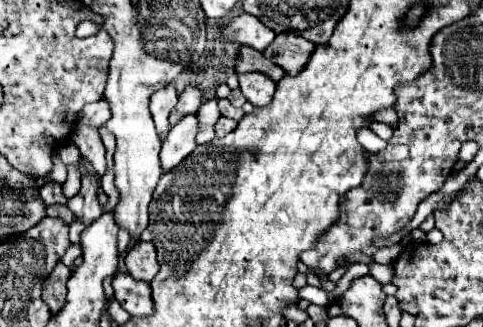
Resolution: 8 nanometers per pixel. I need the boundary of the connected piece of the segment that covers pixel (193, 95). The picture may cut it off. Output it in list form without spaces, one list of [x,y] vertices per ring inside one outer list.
[[[188,86],[180,98],[178,98],[178,104],[174,106],[172,114],[170,114],[170,124],[174,126],[178,122],[178,118],[182,120],[184,116],[190,116],[194,112],[198,112],[198,106],[202,104],[202,92],[196,88],[196,86]]]

